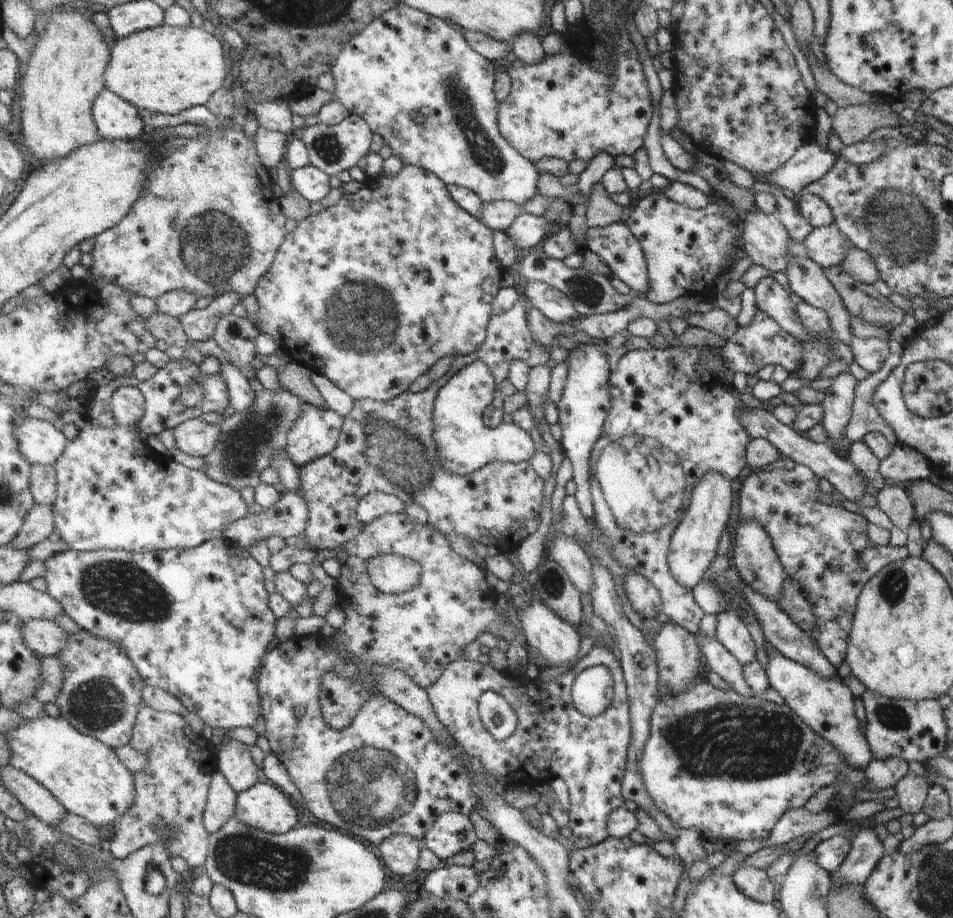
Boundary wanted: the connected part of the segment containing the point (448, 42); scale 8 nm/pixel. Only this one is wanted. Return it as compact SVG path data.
M399 5L399 8L392 8L385 16L375 19L369 27L364 28L359 36L355 36L349 44L340 52L338 62L335 68L332 68L332 76L334 77L335 86L332 91L312 92L310 95L299 97L289 103L293 113L307 118L307 116L318 116L321 109L333 101L339 101L343 106L347 107L351 115L357 115L370 124L371 130L383 137L389 146L392 154L402 162L403 166L411 165L429 172L435 173L447 185L459 185L469 187L476 192L484 203L493 201L513 201L521 206L531 200L537 194L537 182L539 182L540 172L534 161L530 161L524 157L504 136L500 129L500 102L496 95L494 84L496 81L496 73L498 70L497 63L487 60L487 57L481 56L471 45L466 36L455 30L449 22L445 22L442 18L431 16L419 9L411 8L409 5Z

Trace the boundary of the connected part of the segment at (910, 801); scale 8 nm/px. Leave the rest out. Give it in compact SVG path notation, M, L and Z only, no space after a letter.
M913 771L903 775L894 786L894 796L897 797L898 804L897 813L912 815L919 812L929 787L930 785Z

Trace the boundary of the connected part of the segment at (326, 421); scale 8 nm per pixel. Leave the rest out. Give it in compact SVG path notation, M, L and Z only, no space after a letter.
M311 403L306 404L288 438L287 451L295 466L301 470L307 463L331 454L338 447L343 425L344 417L339 416L339 414L320 409Z

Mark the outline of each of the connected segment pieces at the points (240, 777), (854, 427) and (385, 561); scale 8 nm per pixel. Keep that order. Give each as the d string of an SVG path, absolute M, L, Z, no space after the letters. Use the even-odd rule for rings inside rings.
M227 738L218 750L218 770L221 771L237 794L249 790L261 780L261 768L253 760L251 747L243 741Z
M893 338L888 339L889 354L882 367L866 378L856 381L850 419L845 427L846 441L860 441L865 433L879 432L891 445L897 443L895 433L884 422L884 418L874 407L875 389L888 377L888 374L900 363L902 345Z
M379 555L370 558L366 565L374 585L390 595L406 593L421 582L422 564L409 557Z

